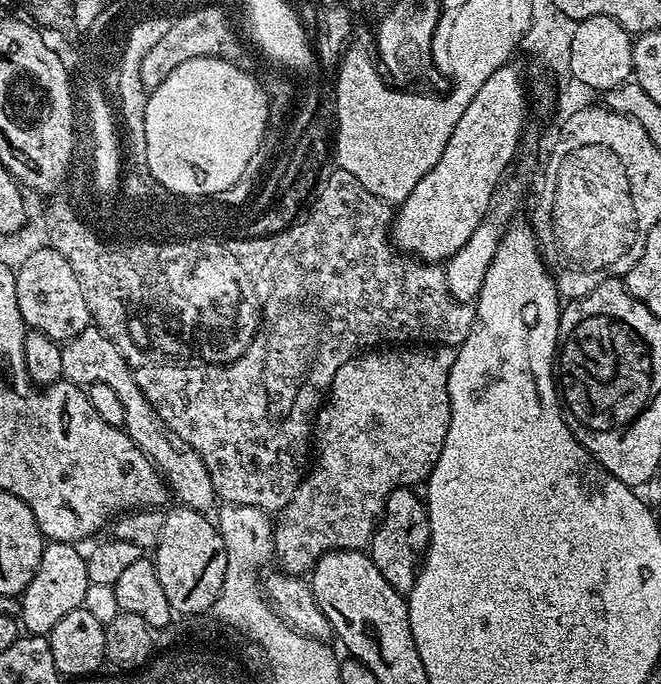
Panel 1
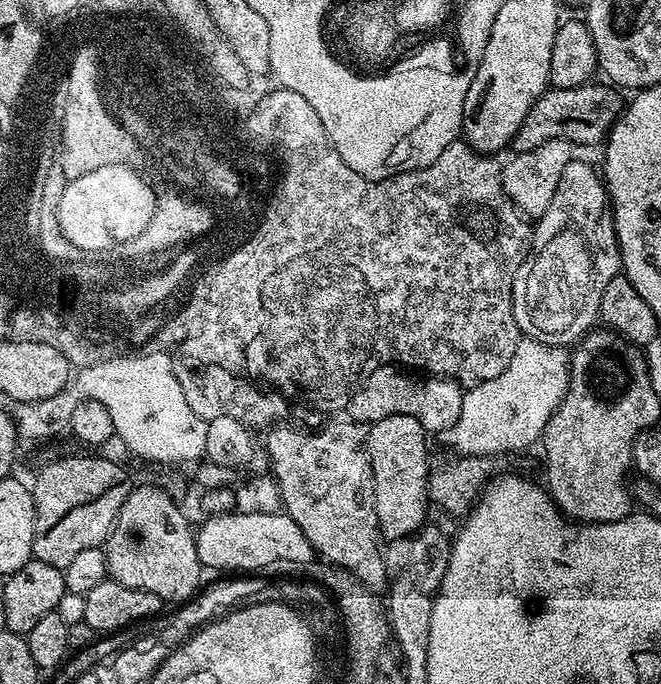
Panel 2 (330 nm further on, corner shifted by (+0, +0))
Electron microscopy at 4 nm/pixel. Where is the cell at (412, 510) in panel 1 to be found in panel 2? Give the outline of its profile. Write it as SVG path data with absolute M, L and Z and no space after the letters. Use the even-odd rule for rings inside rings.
M406 414L383 416L368 429L368 457L374 478L374 506L385 541L411 536L425 527L428 499L428 440L420 419Z

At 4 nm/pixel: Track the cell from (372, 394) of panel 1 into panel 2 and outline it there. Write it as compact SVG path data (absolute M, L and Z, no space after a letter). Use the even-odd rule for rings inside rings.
M385 366L374 370L364 379L363 384L348 398L346 412L351 419L371 425L381 420L383 416L406 414L416 416L428 434L439 434L455 425L462 413L462 402L465 389L455 380L447 376L425 375L425 380L419 380L419 375L405 370L400 366Z

